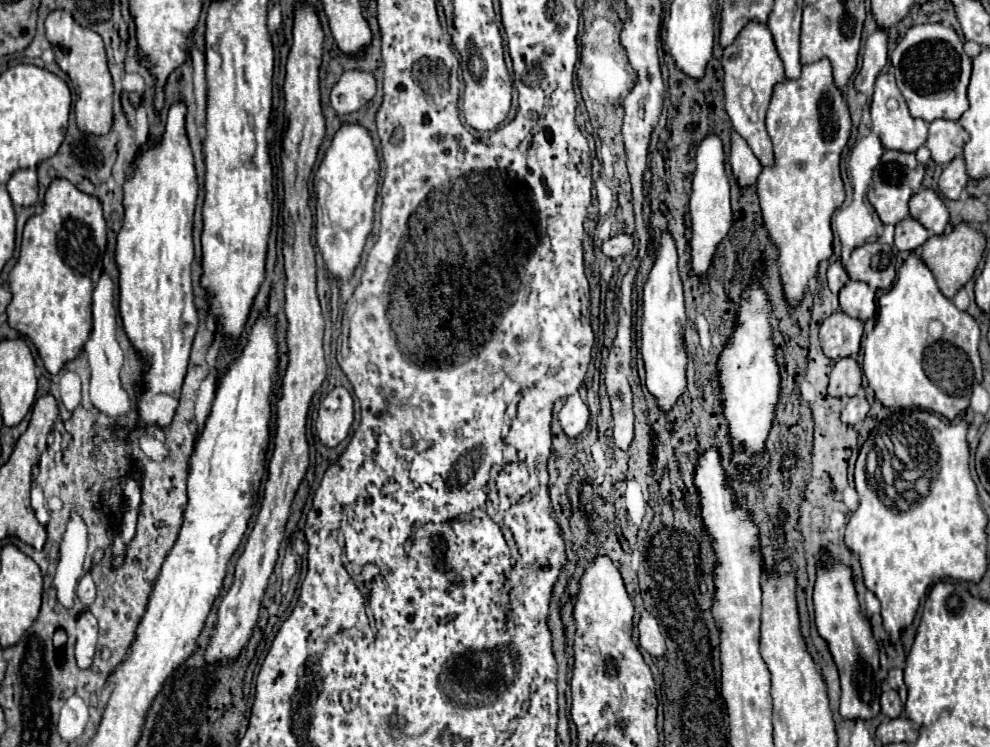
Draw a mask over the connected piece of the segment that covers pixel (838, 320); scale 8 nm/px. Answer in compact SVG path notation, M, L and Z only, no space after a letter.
M844 312L830 314L820 324L820 332L818 332L822 350L832 360L838 360L844 356L856 358L860 350L862 334L864 334L862 322Z

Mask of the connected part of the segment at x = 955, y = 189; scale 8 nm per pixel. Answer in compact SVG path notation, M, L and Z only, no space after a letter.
M962 156L954 158L950 164L944 166L944 172L940 176L940 192L948 200L958 200L962 196L962 190L966 188L968 174L966 174L966 162Z

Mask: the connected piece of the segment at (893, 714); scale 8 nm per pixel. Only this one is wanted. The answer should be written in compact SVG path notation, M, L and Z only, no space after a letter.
M884 690L882 692L882 714L888 716L888 718L898 718L902 716L904 712L904 706L902 706L902 700L898 696L896 690Z

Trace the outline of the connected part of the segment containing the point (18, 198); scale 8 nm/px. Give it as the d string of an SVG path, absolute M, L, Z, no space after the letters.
M16 170L6 184L14 206L32 206L38 198L38 182L34 170Z

